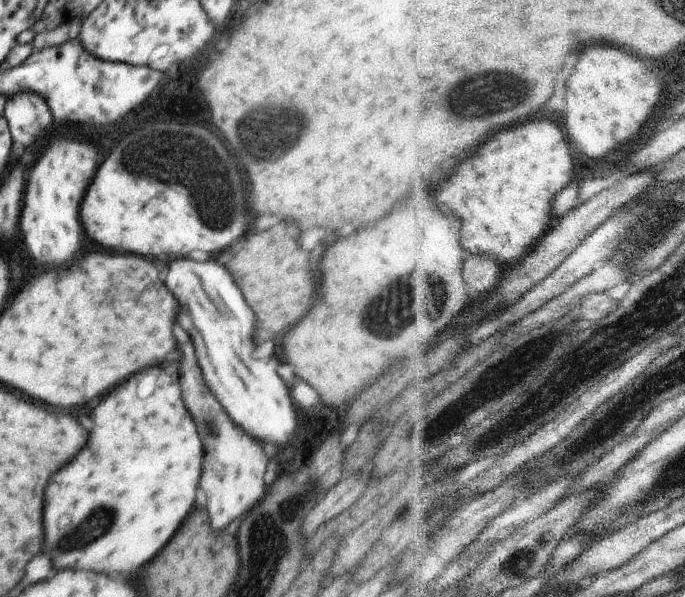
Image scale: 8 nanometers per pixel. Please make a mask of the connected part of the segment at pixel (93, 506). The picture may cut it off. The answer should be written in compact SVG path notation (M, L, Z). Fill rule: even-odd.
M158 366L134 374L92 410L88 446L80 450L80 454L76 454L76 458L58 474L54 474L46 486L46 554L52 558L56 568L96 570L120 574L122 578L128 578L130 574L134 578L140 574L140 564L150 562L168 544L192 510L202 474L202 460L204 444L192 416L184 406L178 374L168 374ZM92 550L96 552L94 558L108 560L112 564L72 564L82 562L82 554Z

